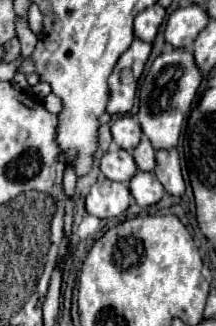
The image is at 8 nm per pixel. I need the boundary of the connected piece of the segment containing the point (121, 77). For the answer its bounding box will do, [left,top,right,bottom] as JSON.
[107,39,151,115]

